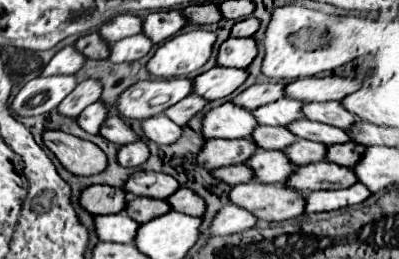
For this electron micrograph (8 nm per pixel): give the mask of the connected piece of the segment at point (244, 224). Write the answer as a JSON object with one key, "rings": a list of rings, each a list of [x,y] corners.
{"rings":[[[227,204],[221,208],[221,212],[215,216],[211,224],[211,234],[213,236],[223,236],[223,234],[235,234],[249,230],[257,224],[257,216],[251,216],[245,208],[239,208],[235,204]]]}

